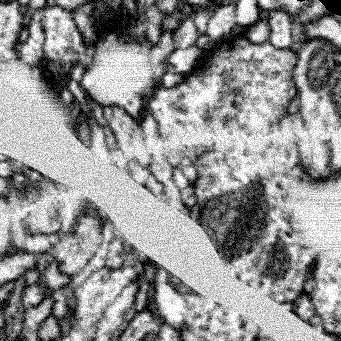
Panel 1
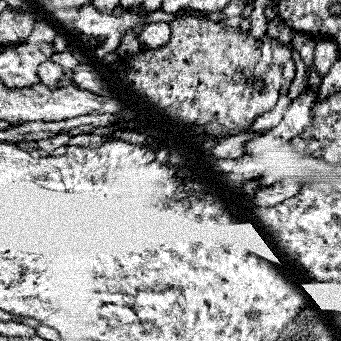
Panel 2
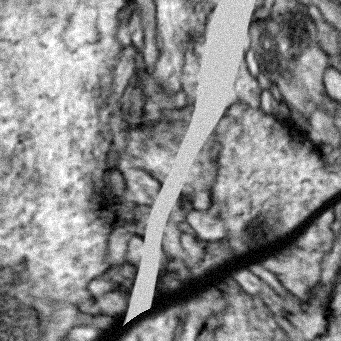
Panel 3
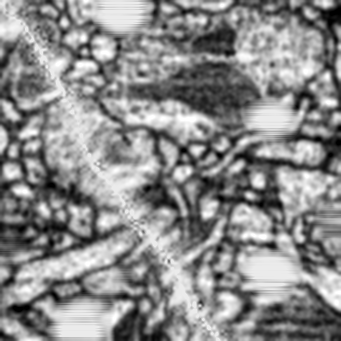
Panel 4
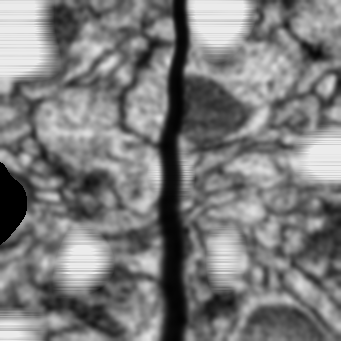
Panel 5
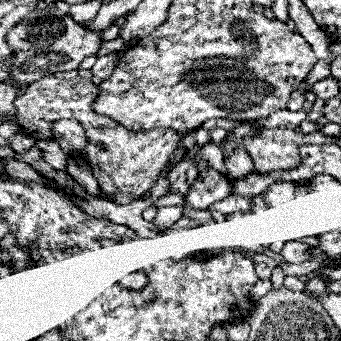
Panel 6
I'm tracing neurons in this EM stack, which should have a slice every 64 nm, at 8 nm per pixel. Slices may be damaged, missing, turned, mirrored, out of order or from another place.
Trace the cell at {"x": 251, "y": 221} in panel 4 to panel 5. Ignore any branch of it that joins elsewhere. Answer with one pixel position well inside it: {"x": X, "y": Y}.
{"x": 246, "y": 211}

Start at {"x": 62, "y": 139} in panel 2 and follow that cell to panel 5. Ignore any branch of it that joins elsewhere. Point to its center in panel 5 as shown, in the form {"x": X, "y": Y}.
{"x": 4, "y": 157}

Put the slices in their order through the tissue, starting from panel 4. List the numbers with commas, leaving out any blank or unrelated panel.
4, 1, 5, 6, 3, 2

